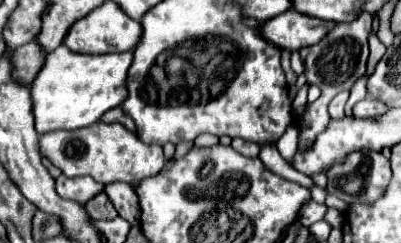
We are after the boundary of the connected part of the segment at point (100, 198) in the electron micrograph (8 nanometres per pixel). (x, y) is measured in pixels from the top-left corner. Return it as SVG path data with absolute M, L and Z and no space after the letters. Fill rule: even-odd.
M100 192L96 198L86 202L86 210L88 210L90 218L94 218L94 220L112 220L118 216L118 212L114 210L114 206L110 204L110 200L104 192Z

